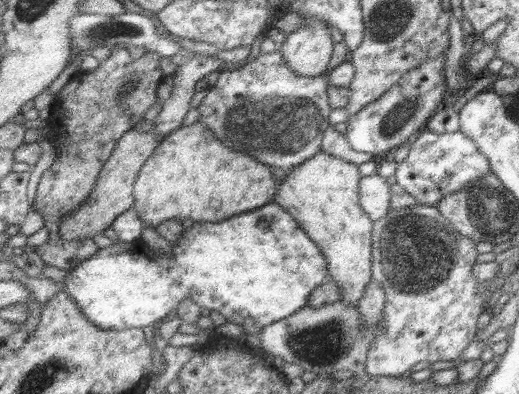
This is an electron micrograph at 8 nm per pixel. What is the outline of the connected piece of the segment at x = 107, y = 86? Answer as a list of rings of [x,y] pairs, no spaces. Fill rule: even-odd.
[[[127,46],[112,48],[110,56],[96,69],[78,71],[60,90],[58,100],[64,120],[52,122],[52,128],[56,130],[58,139],[66,142],[63,146],[58,145],[58,157],[44,173],[38,196],[31,204],[42,213],[44,226],[50,232],[48,240],[34,248],[47,265],[70,272],[99,251],[77,250],[79,246],[86,246],[88,240],[67,241],[61,235],[60,224],[70,212],[78,210],[90,198],[98,176],[114,154],[118,141],[142,122],[144,114],[158,102],[158,88],[165,77],[160,70],[161,56],[150,48],[140,58],[133,58]]]

